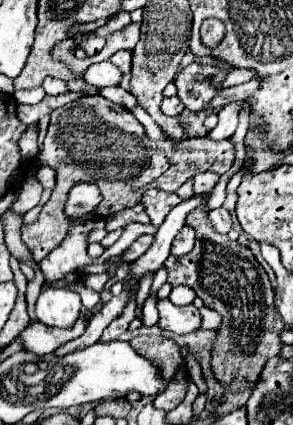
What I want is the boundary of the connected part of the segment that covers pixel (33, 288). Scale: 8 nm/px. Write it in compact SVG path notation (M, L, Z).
M36 270L36 276L32 282L28 282L28 292L26 292L26 302L28 302L28 314L32 320L36 320L36 314L34 314L34 304L36 304L36 298L38 294L42 292L42 284L44 284L44 276L40 270Z

